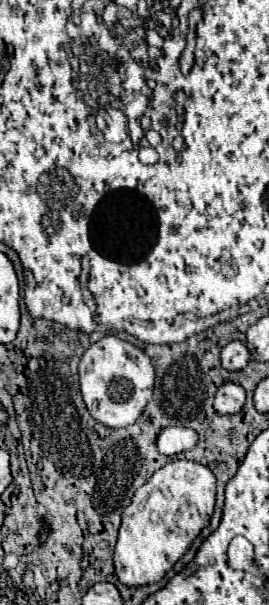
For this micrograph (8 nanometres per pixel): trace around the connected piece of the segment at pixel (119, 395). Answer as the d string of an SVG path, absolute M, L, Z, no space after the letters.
M105 335L83 353L79 361L79 383L83 401L93 419L117 429L135 423L143 413L147 401L153 395L155 369L143 349L119 339L117 335Z

